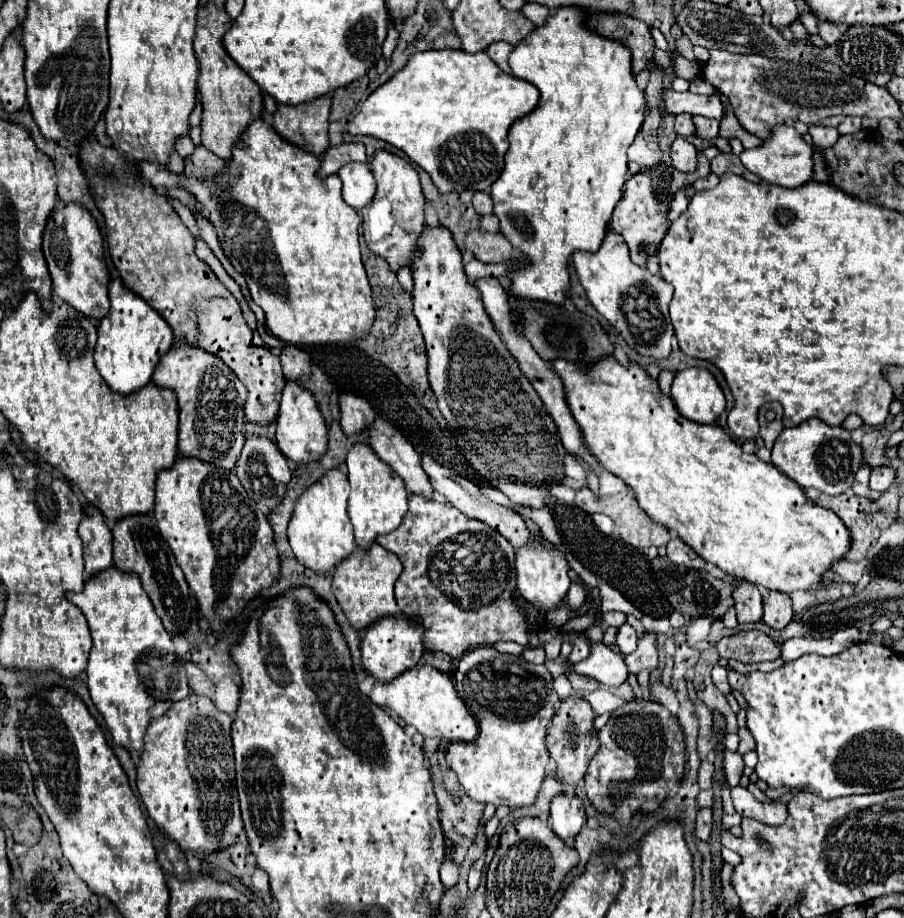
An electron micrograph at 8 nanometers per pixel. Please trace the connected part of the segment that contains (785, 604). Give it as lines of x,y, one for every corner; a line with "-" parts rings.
771,590
763,598
763,622
771,628
783,628
793,618
793,604
787,594
779,594

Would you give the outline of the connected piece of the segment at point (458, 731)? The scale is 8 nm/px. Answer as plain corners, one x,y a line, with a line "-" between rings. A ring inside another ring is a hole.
417,664
411,670
399,674
391,682
375,682
369,698
375,704
393,710
397,716
405,720
405,724
413,726
423,736
461,740
461,742
471,742
477,736
475,716
467,710
465,702
457,696
451,678
447,674
441,674
437,668
429,664

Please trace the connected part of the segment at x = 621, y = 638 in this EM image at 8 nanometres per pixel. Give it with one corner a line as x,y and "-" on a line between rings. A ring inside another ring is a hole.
623,624
619,628
617,644
619,644
619,648
621,648
623,654
629,654
629,652
635,650
635,646
637,646
637,632
635,632
635,628
631,624

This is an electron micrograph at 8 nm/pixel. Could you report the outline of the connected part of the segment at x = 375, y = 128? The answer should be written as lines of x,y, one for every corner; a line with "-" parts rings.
451,48
451,50
427,50
427,52
419,52
419,54
411,56
409,62
407,62
407,66
405,66
403,70
399,70
391,80
387,80
385,84
381,84
381,86
363,102
361,112
359,112
359,114
353,118
353,122
349,124
349,132
351,132
351,134
359,134
359,136
367,134
367,136
381,138
381,140
393,144
395,148
403,150
413,162
417,162
417,164
431,176
433,184
435,184
437,190
443,192
443,194
445,194
445,192
459,192
459,194
461,194
461,192
465,192
465,190
483,190
483,192
487,192
487,190
491,188
491,184
499,178
501,170
503,170
503,156
505,156
505,152
507,152
507,148
509,148
509,140
507,140
509,128
513,126
515,120
523,118
525,114
531,114
533,108
537,108
539,96
541,96
541,94
539,94
539,90
537,90
533,84
529,84
529,82
525,82
525,80
521,80
521,78
515,78
513,74
501,72
499,66
495,66
495,62
491,62
491,58
489,58
485,52
467,54
467,52
463,52
463,50
453,50
453,48

